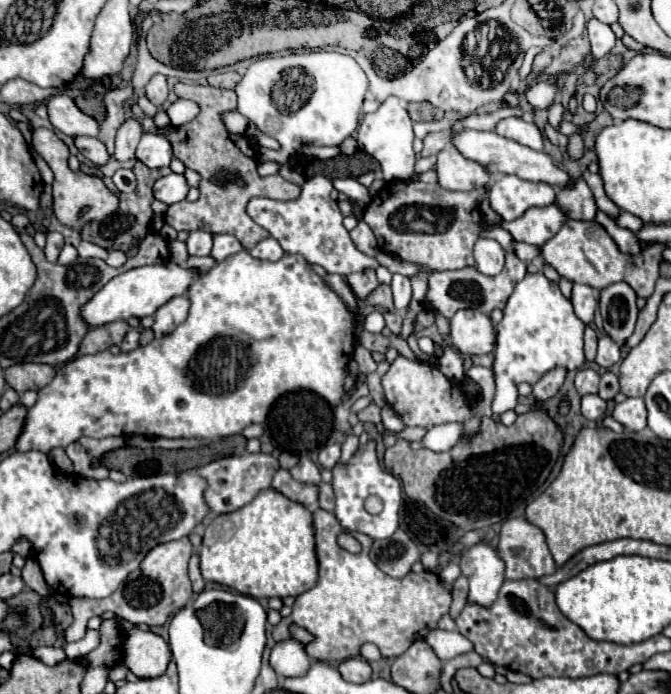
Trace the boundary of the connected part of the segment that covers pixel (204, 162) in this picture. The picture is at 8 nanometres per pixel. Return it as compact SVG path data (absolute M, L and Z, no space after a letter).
M177 83L175 93L183 99L193 99L199 103L201 113L197 119L183 127L173 127L169 125L165 129L167 139L173 145L173 153L179 161L185 163L185 167L195 169L201 175L201 197L199 201L179 201L167 207L165 211L165 223L175 227L177 231L207 231L207 233L229 233L239 239L245 251L251 251L261 239L267 239L269 233L253 223L253 219L247 215L247 203L253 197L267 197L267 199L277 199L277 201L293 201L299 197L299 187L293 183L287 183L281 175L269 175L269 177L259 177L257 173L257 157L255 151L243 143L239 147L229 131L225 129L221 121L221 113L227 109L237 107L237 97L235 91L231 89L217 89L209 85L187 85L187 83Z

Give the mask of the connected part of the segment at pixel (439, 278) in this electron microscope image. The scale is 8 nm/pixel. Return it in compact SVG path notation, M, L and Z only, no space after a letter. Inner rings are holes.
M507 253L505 255L505 269L495 275L495 277L487 277L481 275L475 267L465 267L459 271L433 271L429 275L429 291L427 291L427 303L433 305L435 309L439 309L447 319L451 319L453 315L460 309L479 309L481 313L491 313L493 309L503 309L509 295L513 293L513 287L525 277L527 273L527 265L515 257L515 253Z

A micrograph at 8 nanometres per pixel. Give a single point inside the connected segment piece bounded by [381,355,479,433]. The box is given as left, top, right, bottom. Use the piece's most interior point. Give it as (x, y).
(417, 390)

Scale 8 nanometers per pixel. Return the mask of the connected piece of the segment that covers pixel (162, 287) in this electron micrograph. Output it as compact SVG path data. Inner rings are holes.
M175 263L135 267L127 273L113 277L103 289L99 289L95 293L95 297L91 297L91 301L87 301L87 305L83 305L81 317L89 329L95 329L95 327L101 327L101 325L113 323L113 321L123 321L129 317L141 319L141 317L153 315L169 299L183 295L189 289L193 279L195 279L195 271L185 269L181 265L175 265Z

